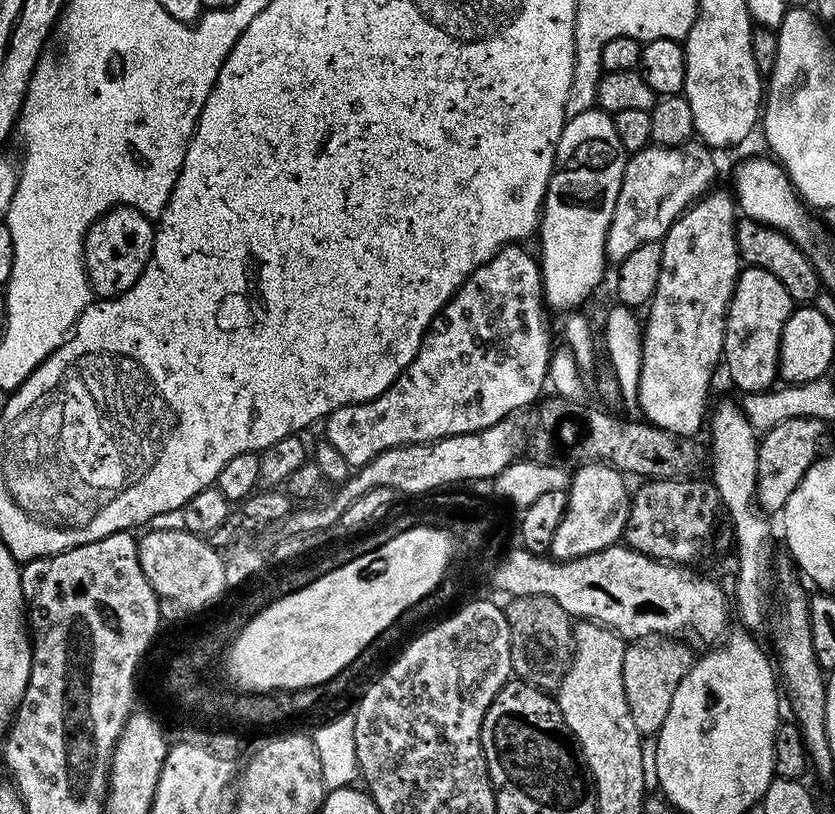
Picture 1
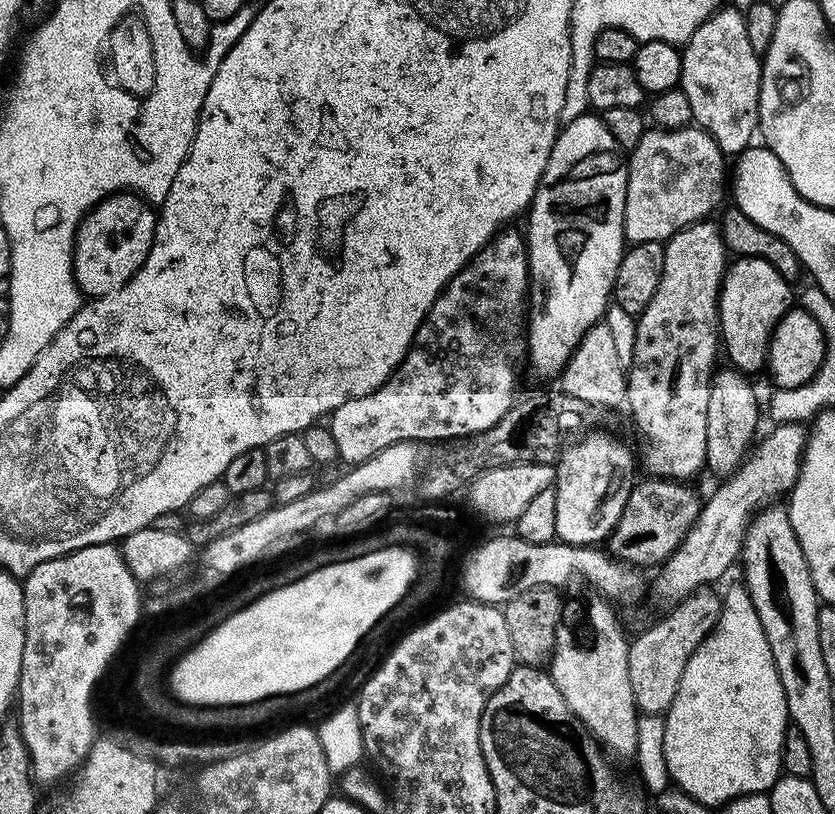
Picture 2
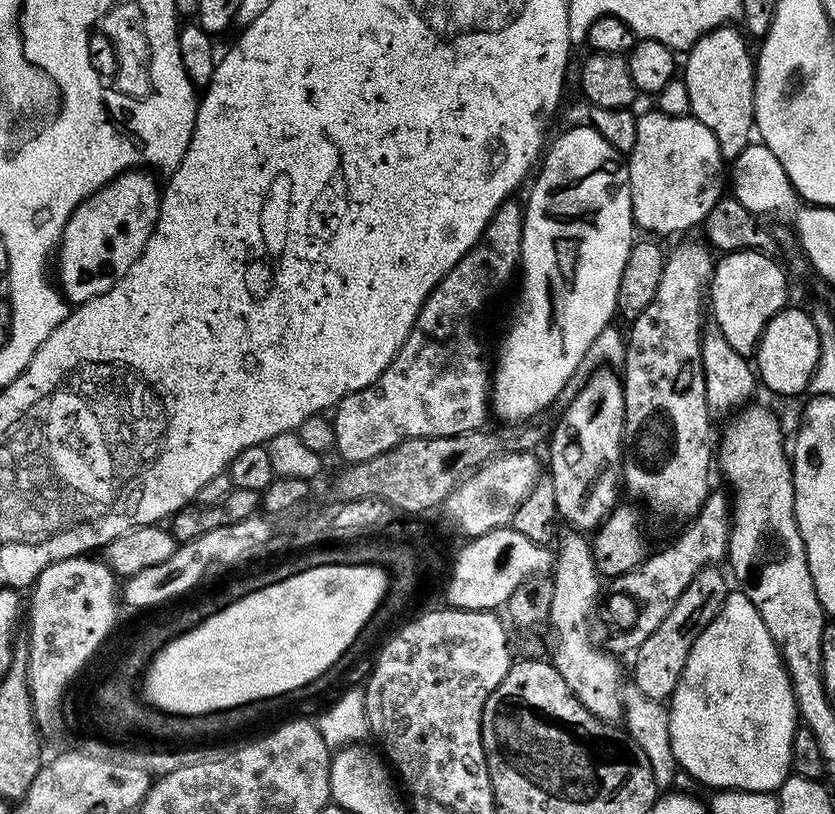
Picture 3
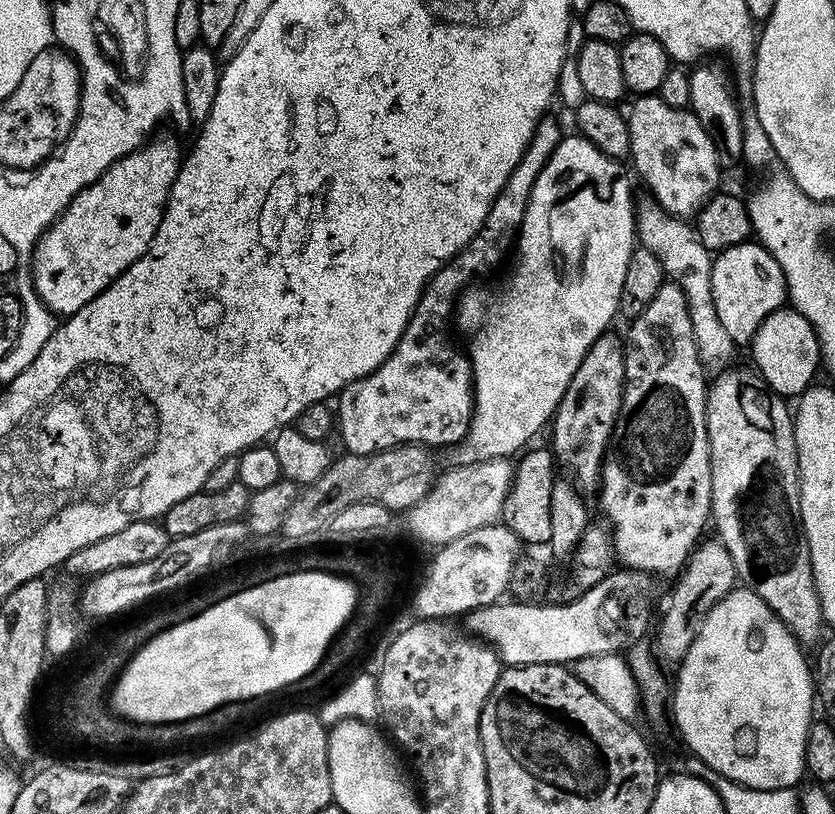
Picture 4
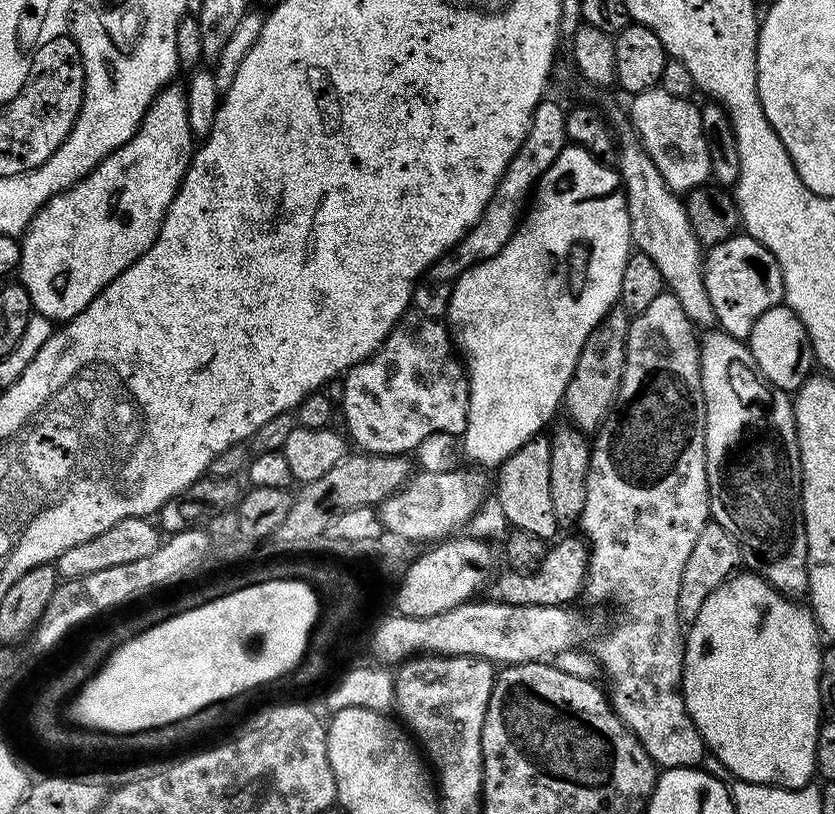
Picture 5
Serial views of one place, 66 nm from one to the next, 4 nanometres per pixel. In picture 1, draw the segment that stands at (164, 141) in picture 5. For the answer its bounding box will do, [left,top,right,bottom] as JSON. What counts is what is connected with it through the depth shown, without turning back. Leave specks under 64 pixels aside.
[84,208,155,298]

